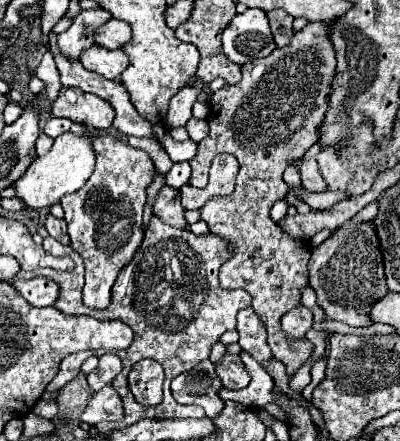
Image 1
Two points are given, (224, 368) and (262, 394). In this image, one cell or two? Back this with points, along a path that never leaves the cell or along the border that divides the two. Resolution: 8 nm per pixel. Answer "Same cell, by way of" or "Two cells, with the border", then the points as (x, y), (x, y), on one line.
Two cells, with the border (223, 388), (242, 390), (251, 383), (251, 375), (244, 361), (239, 356)

